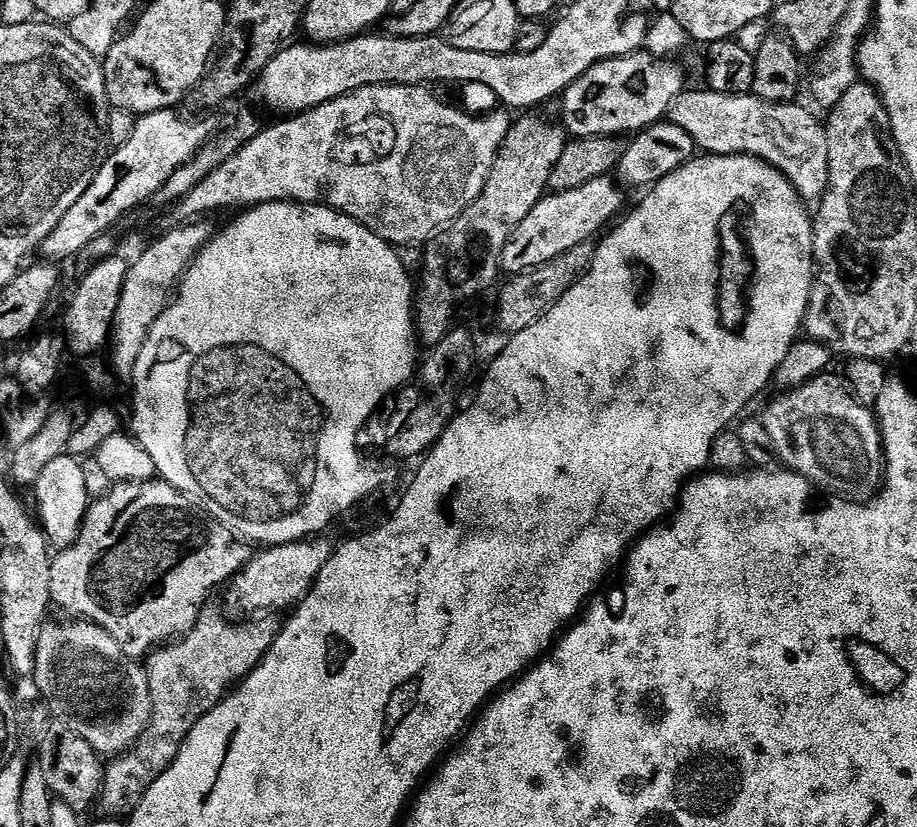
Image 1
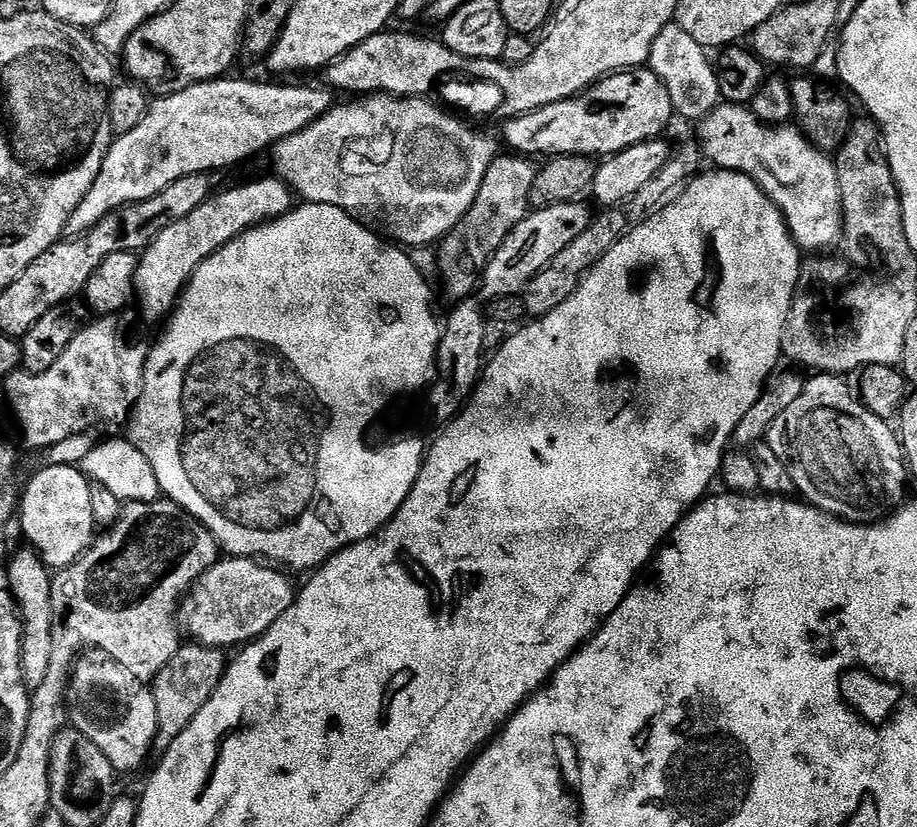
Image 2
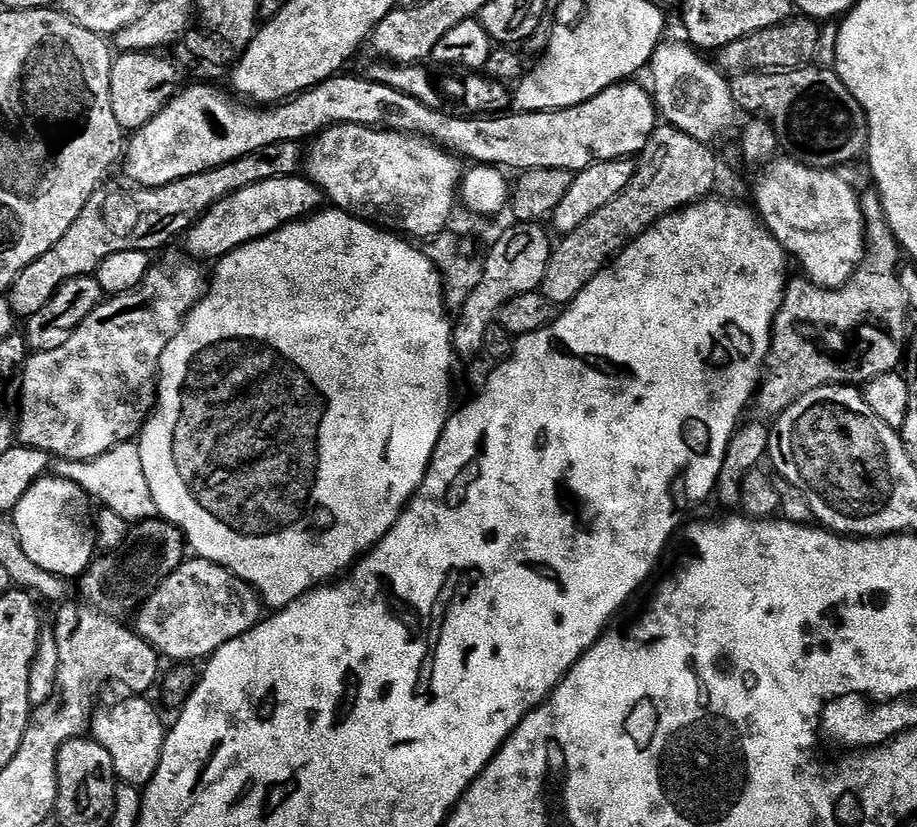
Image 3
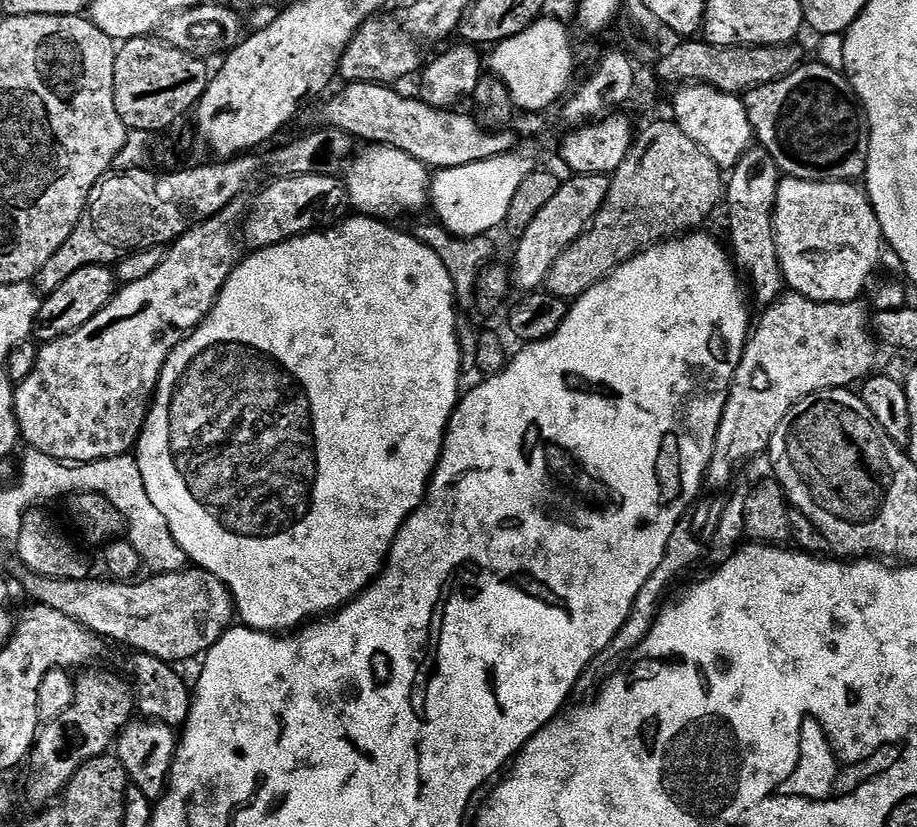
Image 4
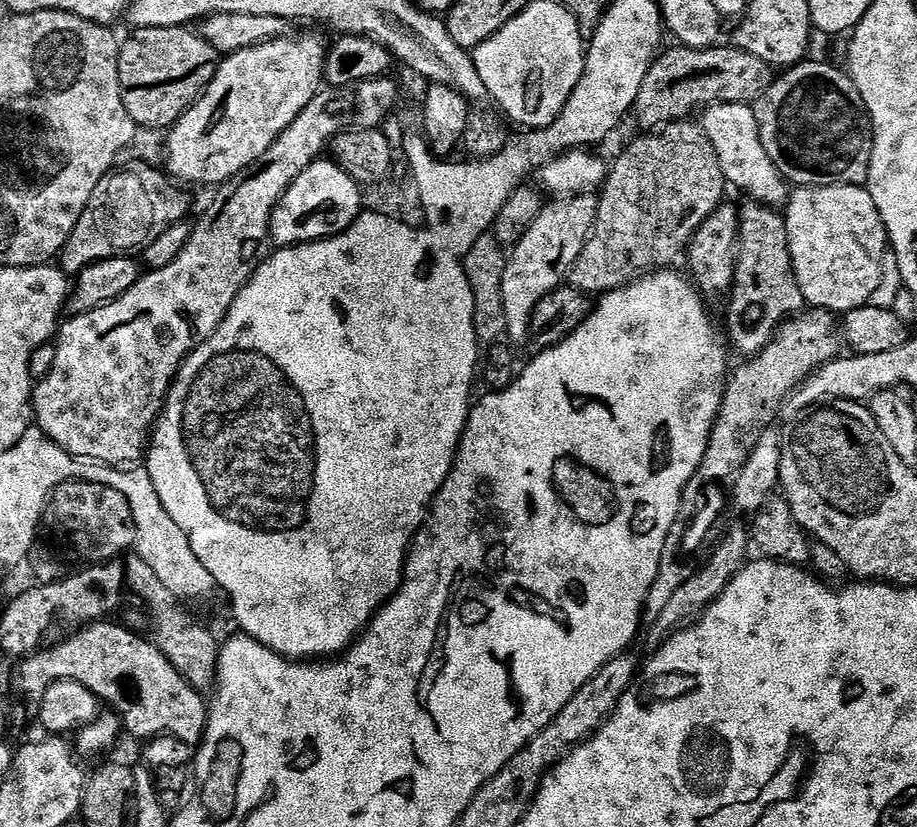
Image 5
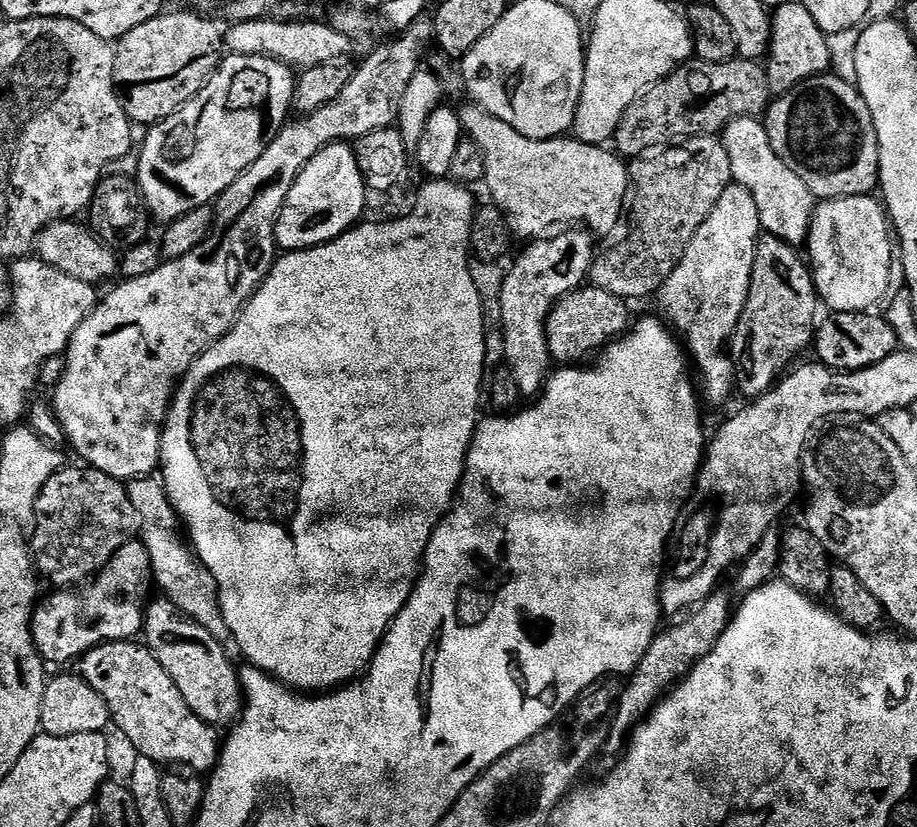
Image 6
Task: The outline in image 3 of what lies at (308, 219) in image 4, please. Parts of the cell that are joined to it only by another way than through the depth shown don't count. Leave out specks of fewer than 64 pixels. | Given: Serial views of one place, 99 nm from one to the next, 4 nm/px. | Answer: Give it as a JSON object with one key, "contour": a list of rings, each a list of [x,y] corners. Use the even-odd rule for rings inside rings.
{"contour":[[[303,175],[266,178],[266,182],[254,182],[254,186],[246,186],[246,190],[238,190],[210,206],[210,210],[206,210],[206,214],[188,229],[182,240],[183,247],[187,255],[201,262],[216,262],[243,244],[254,242],[321,211],[323,204],[320,203],[325,203],[325,200],[319,186]]]}

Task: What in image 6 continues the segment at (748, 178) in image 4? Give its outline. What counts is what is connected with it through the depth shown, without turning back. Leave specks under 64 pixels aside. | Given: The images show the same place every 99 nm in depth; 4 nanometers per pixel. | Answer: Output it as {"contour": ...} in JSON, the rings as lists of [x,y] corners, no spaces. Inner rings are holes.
{"contour":[[[764,234],[756,241],[756,250],[752,254],[752,268],[748,272],[748,293],[730,337],[730,359],[734,365],[734,384],[738,392],[748,396],[744,398],[755,398],[768,391],[779,381],[785,369],[793,363],[791,360],[803,348],[805,351],[810,340],[809,325],[814,315],[812,279],[805,261],[803,264],[792,252],[795,251],[776,236]]]}

